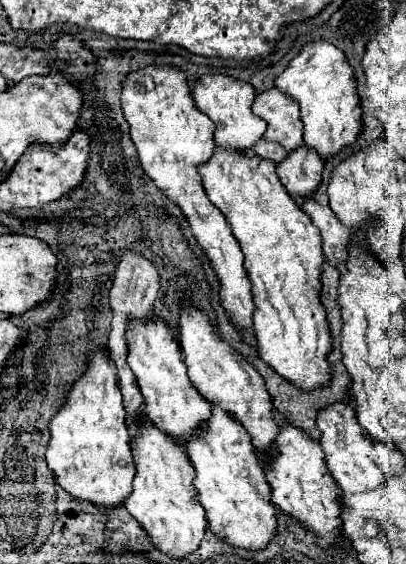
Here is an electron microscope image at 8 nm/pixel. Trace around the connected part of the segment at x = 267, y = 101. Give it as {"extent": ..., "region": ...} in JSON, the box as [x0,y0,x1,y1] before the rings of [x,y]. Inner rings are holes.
{"extent":[252,87,302,149],"region":[[[276,87],[256,95],[252,111],[262,117],[268,127],[264,137],[280,141],[284,149],[296,149],[302,143],[302,121],[298,101]]]}

